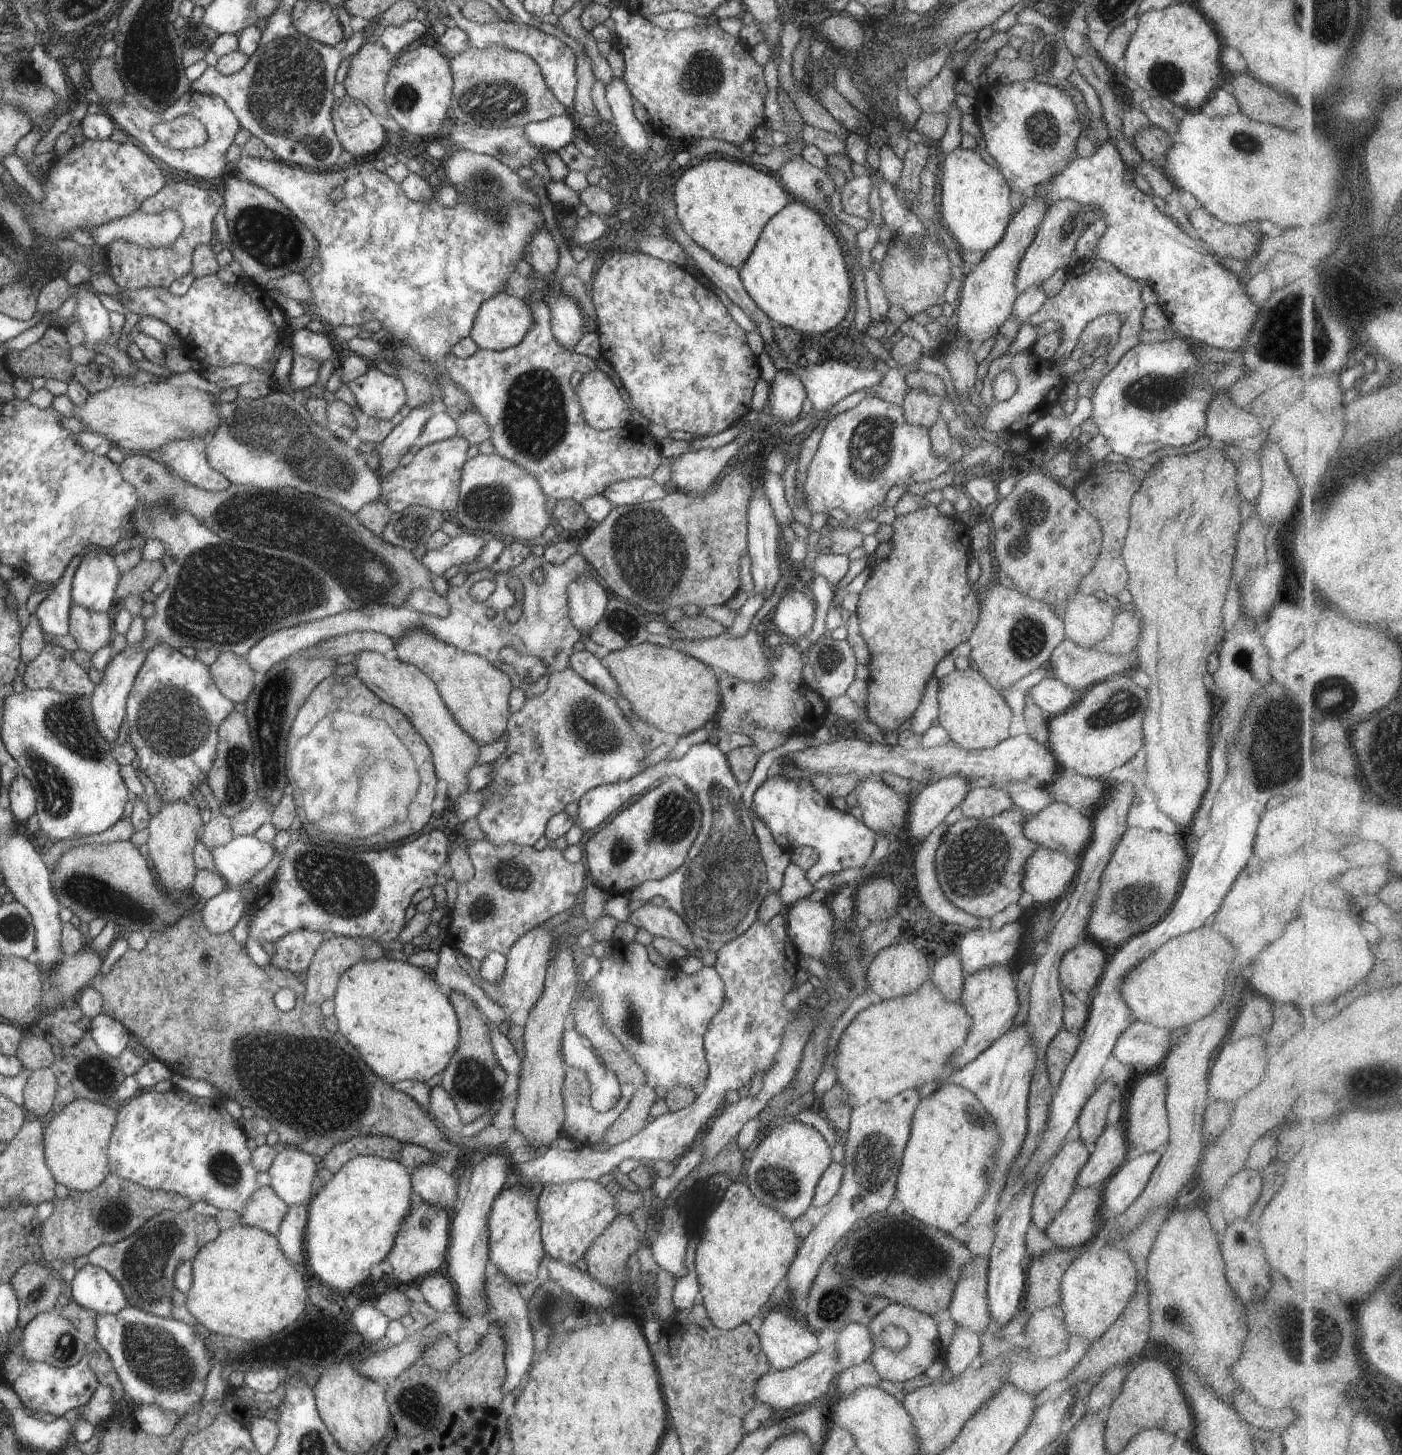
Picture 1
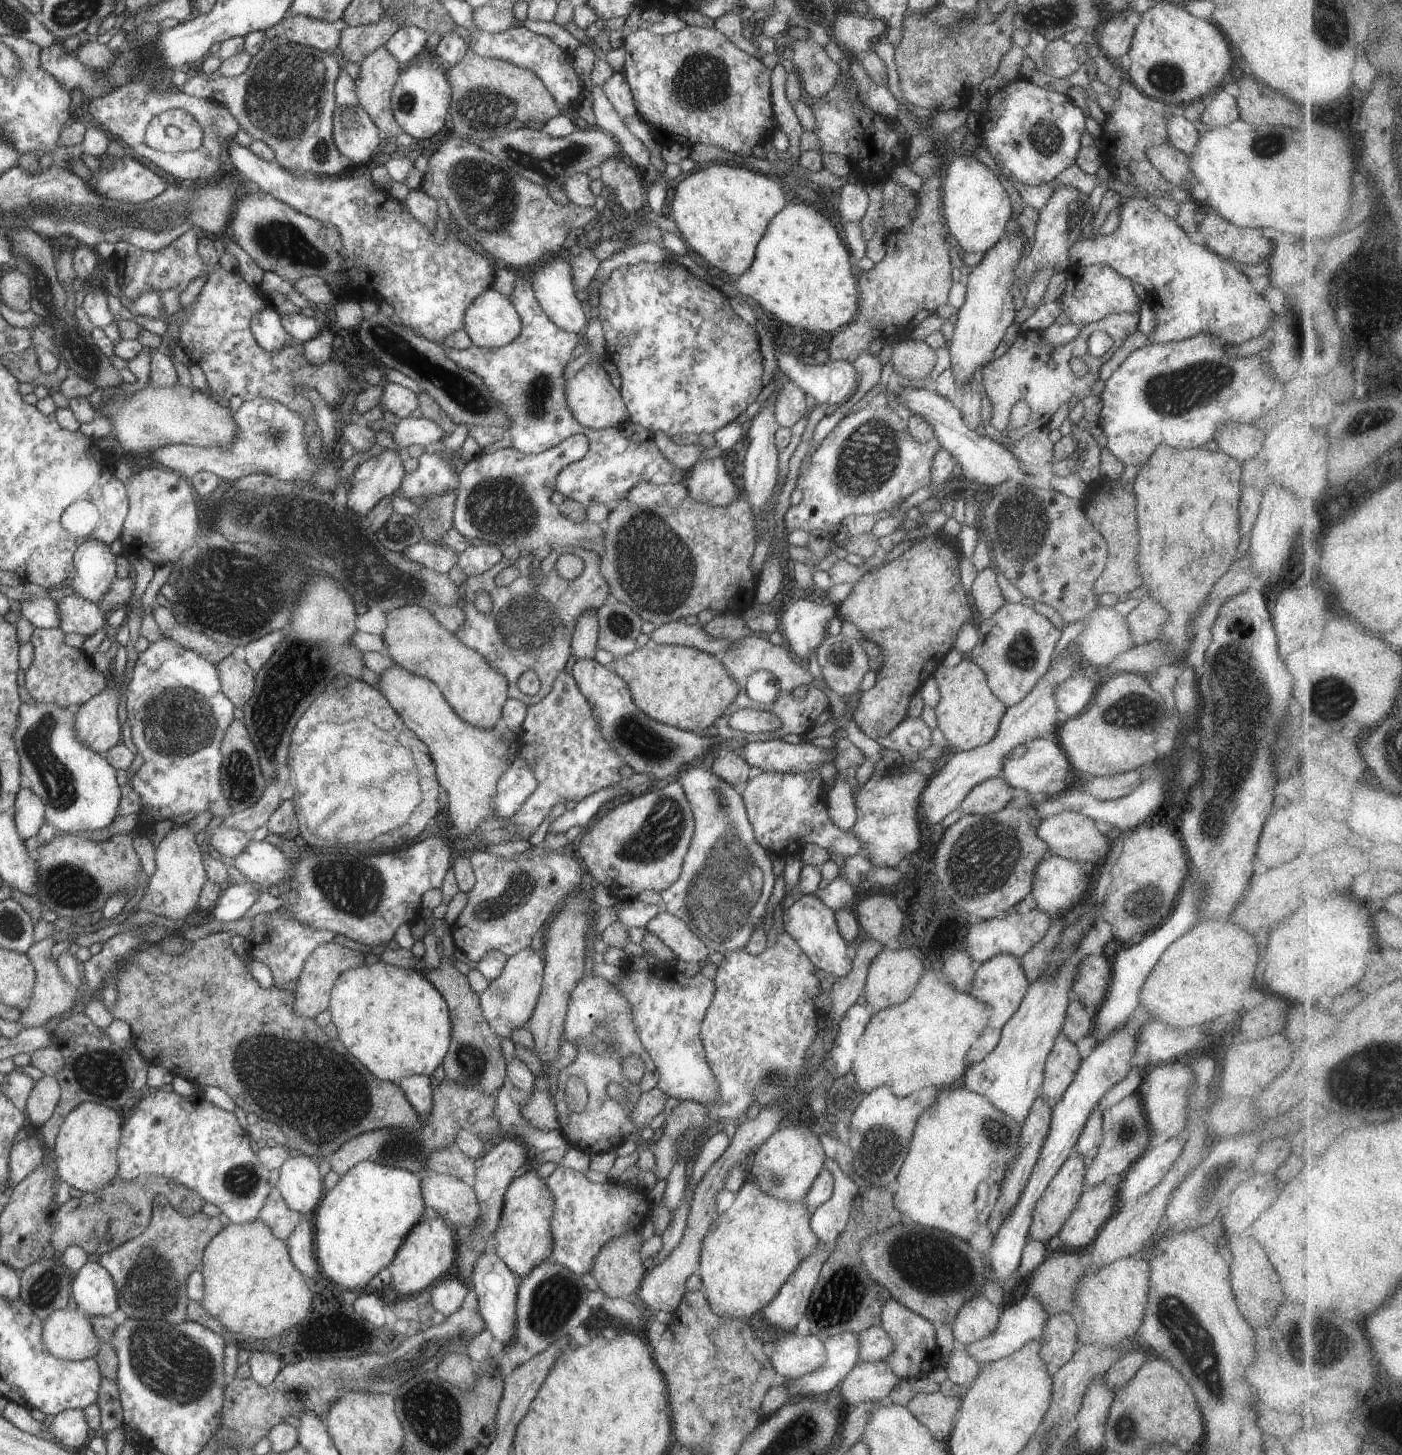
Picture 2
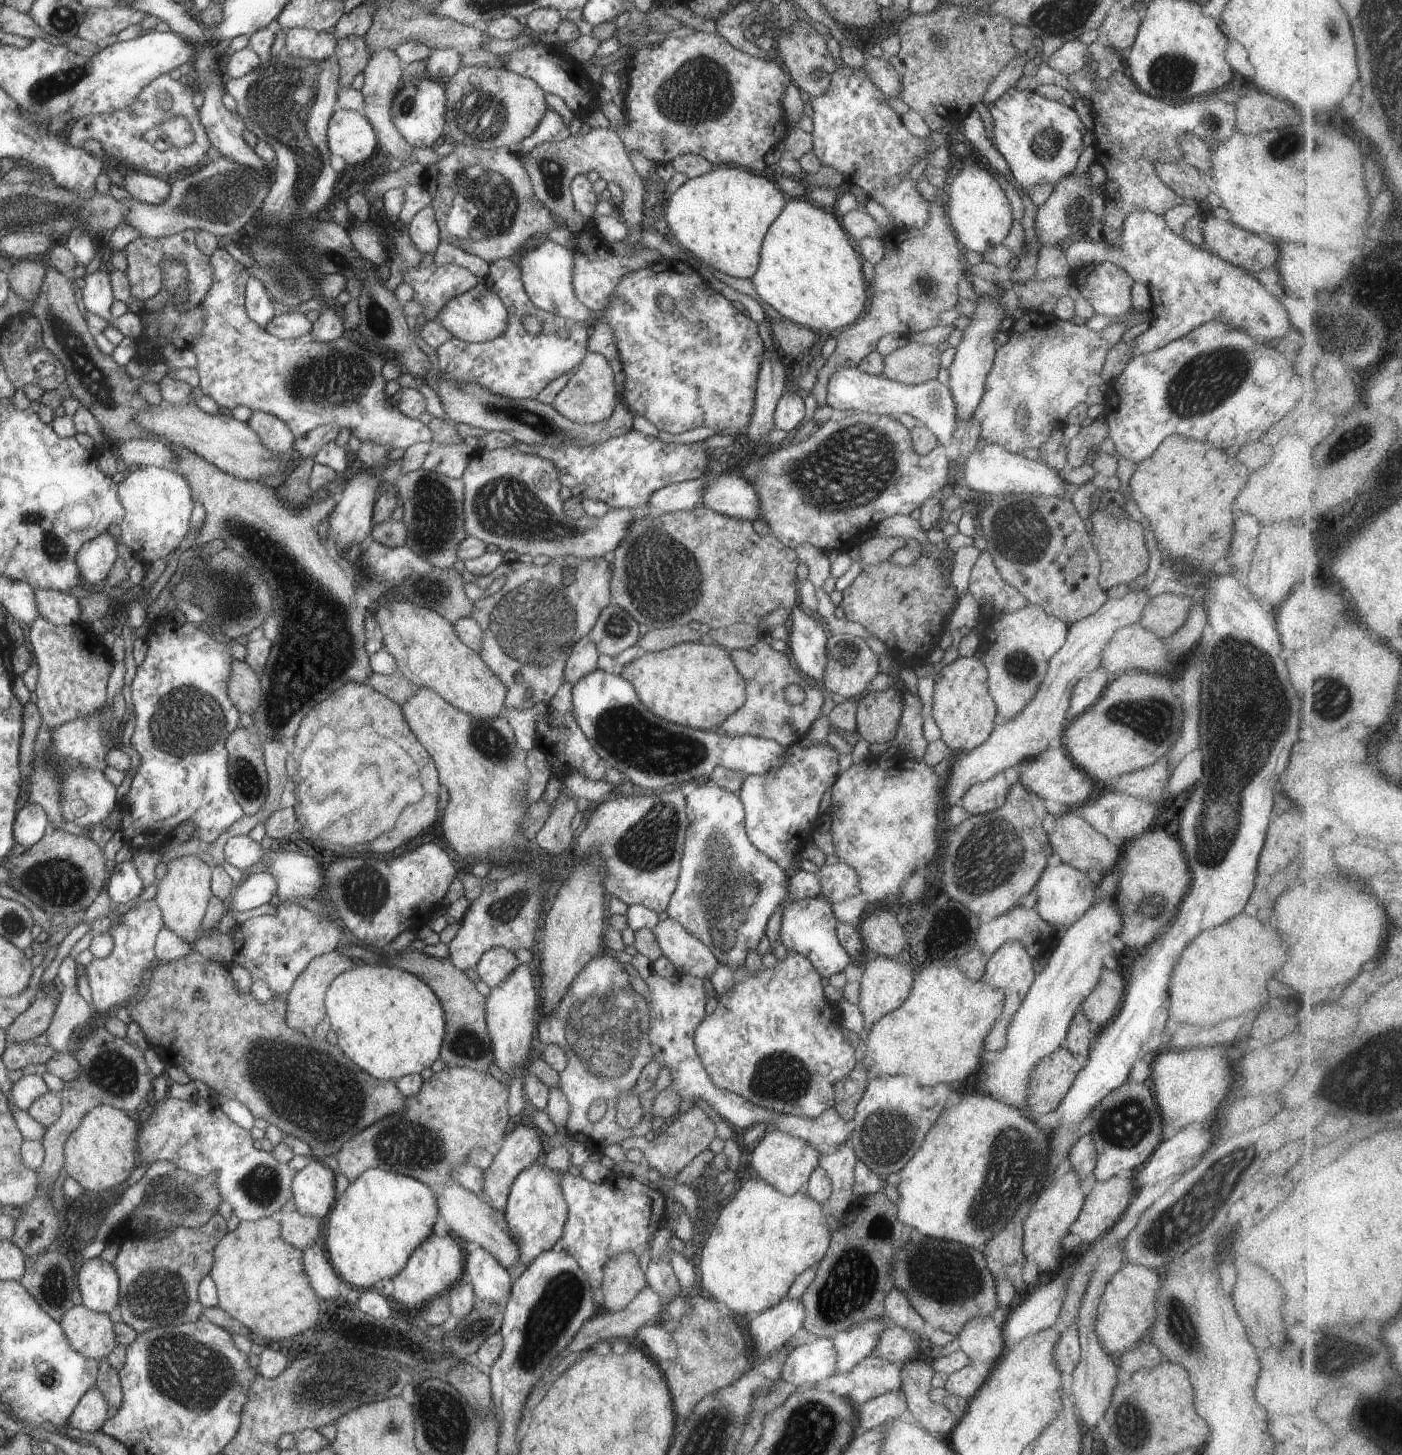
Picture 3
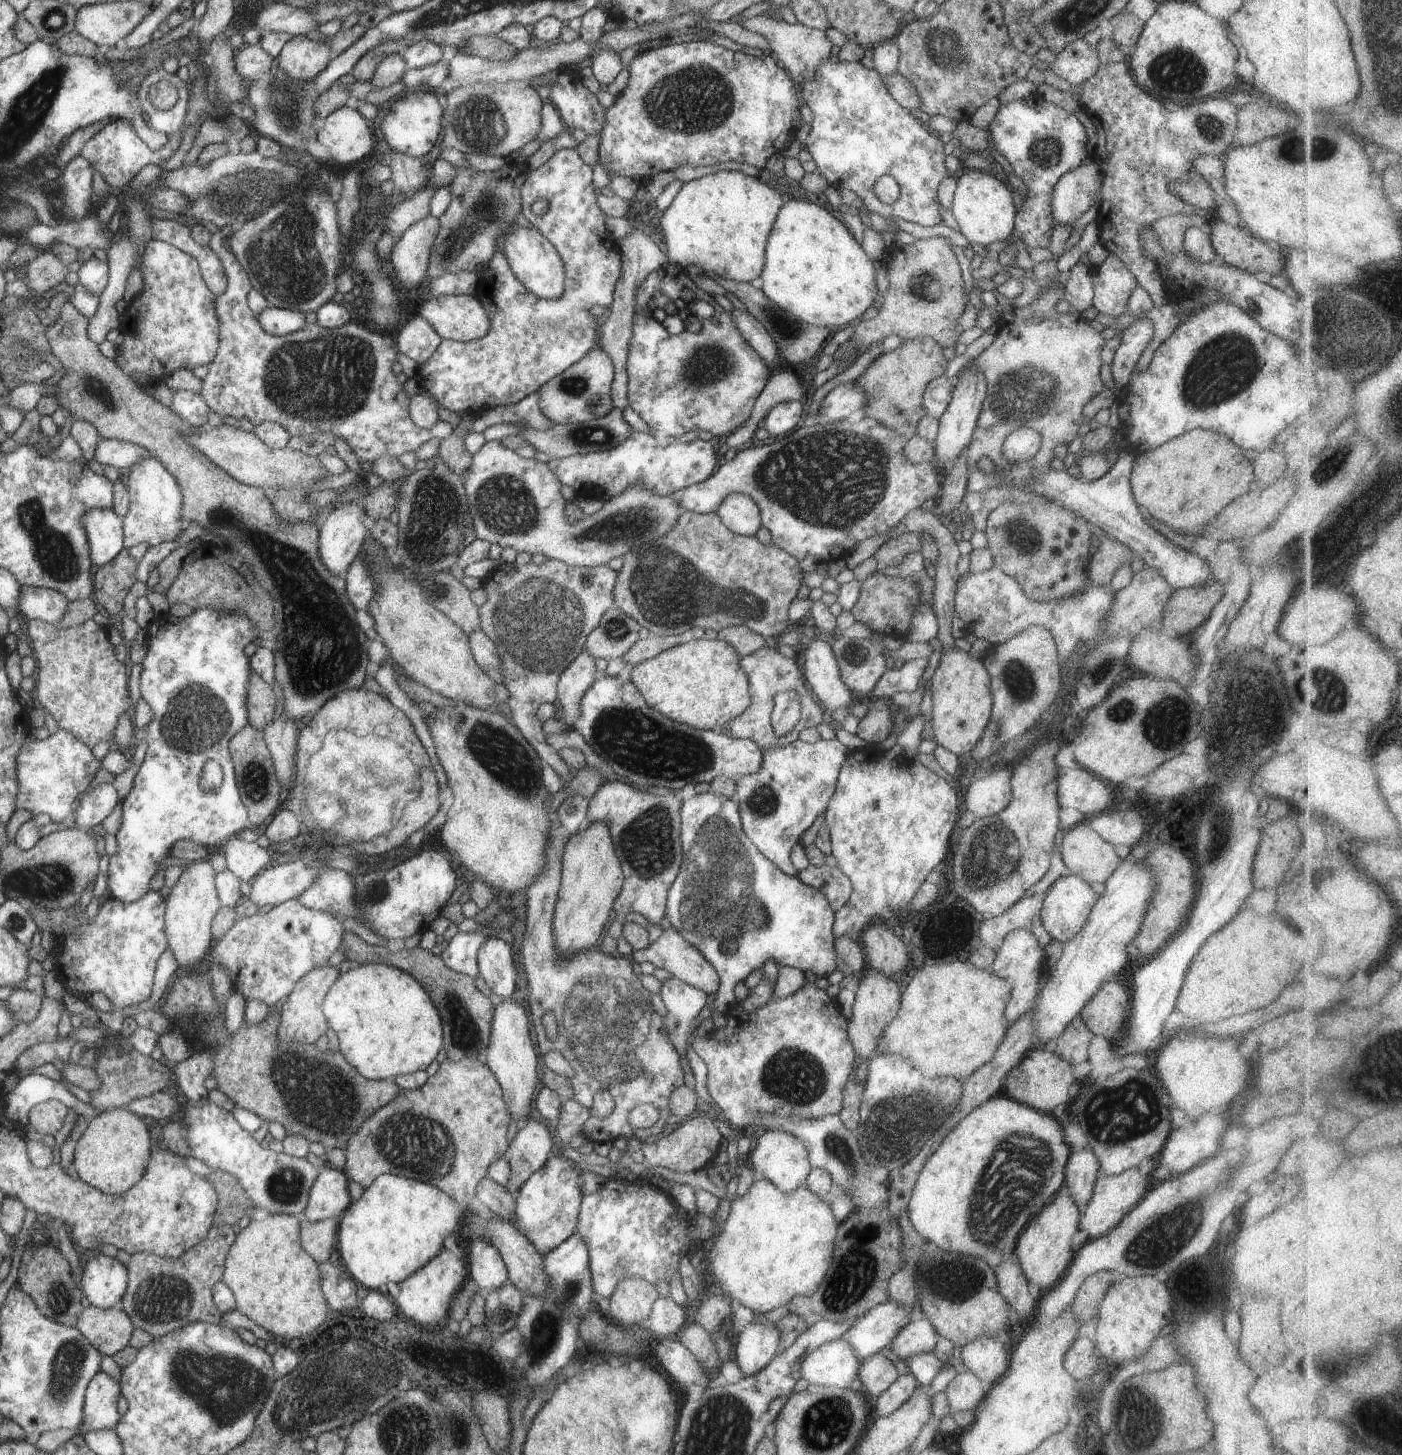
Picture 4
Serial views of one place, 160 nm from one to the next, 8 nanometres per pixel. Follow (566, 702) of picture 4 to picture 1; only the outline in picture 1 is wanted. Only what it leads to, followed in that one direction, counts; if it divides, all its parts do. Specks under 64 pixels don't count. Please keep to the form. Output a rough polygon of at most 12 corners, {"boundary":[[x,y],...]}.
{"boundary":[[590,576],[567,591],[570,620],[589,638],[608,592]]}

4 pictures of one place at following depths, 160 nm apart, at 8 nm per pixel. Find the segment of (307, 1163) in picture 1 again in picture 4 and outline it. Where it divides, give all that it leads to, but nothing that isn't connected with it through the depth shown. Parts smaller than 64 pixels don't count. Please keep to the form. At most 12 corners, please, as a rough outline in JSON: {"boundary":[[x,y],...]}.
{"boundary":[[328,1163],[309,1193],[310,1222],[341,1219],[351,1202],[346,1175]]}

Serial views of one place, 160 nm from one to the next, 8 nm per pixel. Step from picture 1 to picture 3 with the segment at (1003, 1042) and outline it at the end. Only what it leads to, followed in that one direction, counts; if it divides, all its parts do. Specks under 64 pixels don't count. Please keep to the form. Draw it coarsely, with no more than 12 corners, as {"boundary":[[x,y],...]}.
{"boundary":[[1116,894],[1058,934],[977,1090],[1026,1109],[1123,920]]}

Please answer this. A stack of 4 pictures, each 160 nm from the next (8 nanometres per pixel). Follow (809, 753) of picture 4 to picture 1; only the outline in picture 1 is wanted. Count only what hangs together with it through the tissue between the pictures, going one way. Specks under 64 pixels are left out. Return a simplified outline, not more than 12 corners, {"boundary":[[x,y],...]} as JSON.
{"boundary":[[776,767],[751,812],[783,849],[812,847],[805,874],[865,866],[873,830],[808,779]]}

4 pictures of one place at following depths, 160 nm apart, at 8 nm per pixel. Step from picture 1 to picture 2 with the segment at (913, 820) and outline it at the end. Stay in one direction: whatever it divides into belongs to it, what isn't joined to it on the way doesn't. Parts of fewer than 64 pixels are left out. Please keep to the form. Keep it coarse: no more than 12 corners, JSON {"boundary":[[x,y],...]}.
{"boundary":[[1074,641],[994,738],[955,752],[921,794],[923,824],[941,823],[977,784],[1001,776],[1013,748],[1055,735],[1056,687],[1086,670]]}

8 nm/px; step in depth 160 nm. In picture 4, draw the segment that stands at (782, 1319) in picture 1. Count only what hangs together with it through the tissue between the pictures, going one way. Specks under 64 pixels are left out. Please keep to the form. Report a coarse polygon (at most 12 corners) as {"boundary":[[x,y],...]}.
{"boundary":[[848,1341],[808,1353],[801,1378],[810,1385],[847,1389],[861,1360]]}

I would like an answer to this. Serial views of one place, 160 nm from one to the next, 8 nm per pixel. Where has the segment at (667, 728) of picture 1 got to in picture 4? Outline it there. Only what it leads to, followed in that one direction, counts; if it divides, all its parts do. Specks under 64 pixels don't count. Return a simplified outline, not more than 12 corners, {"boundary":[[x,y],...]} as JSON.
{"boundary":[[692,639],[637,664],[648,706],[719,730],[751,703],[741,656]]}

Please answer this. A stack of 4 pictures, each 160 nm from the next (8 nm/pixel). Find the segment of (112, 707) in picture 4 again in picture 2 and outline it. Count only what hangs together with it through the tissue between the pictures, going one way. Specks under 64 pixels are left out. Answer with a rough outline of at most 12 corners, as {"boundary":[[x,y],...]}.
{"boundary":[[36,629],[22,684],[66,709],[102,693],[106,676],[62,631]]}

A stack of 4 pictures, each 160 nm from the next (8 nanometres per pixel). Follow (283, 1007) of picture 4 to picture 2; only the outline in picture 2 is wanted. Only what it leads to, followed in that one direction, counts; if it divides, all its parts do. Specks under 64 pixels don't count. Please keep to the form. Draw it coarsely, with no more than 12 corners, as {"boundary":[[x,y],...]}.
{"boundary":[[316,948],[300,973],[295,1014],[328,1010],[339,974],[363,964],[362,948]]}

